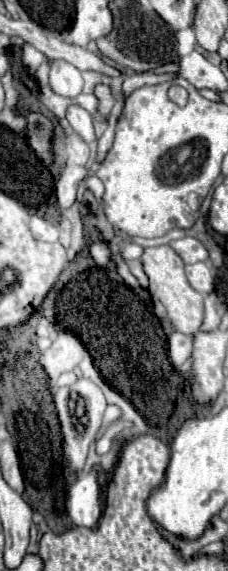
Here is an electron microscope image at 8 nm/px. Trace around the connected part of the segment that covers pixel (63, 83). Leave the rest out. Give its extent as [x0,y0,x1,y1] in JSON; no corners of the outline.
[49,60,83,98]

